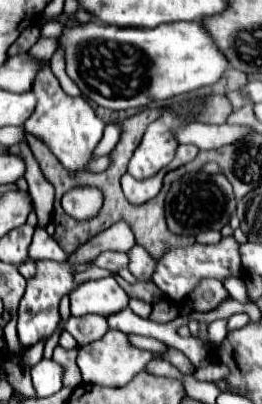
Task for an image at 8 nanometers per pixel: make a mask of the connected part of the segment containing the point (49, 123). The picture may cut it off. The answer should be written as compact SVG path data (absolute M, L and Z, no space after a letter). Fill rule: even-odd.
M45 66L37 74L37 84L33 84L33 92L37 92L39 102L33 116L25 122L25 130L33 132L35 136L41 136L41 140L49 144L51 152L65 166L65 170L69 170L71 174L85 172L87 166L95 160L93 150L103 138L105 122L97 118L95 110L89 106L89 102L83 96L77 96L77 98L67 96L49 66Z

